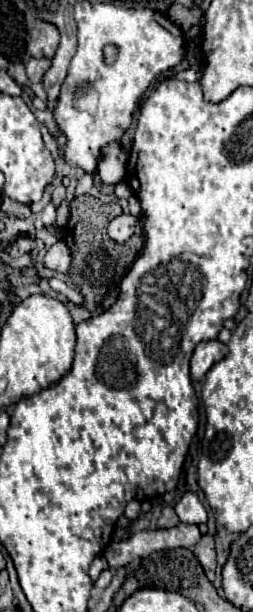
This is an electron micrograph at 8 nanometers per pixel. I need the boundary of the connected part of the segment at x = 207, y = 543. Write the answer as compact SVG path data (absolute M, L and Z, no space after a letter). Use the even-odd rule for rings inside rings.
M205 534L193 548L193 554L197 556L197 560L201 562L205 574L209 580L213 580L215 576L215 544L213 544L213 536ZM209 570L209 572L207 572Z

